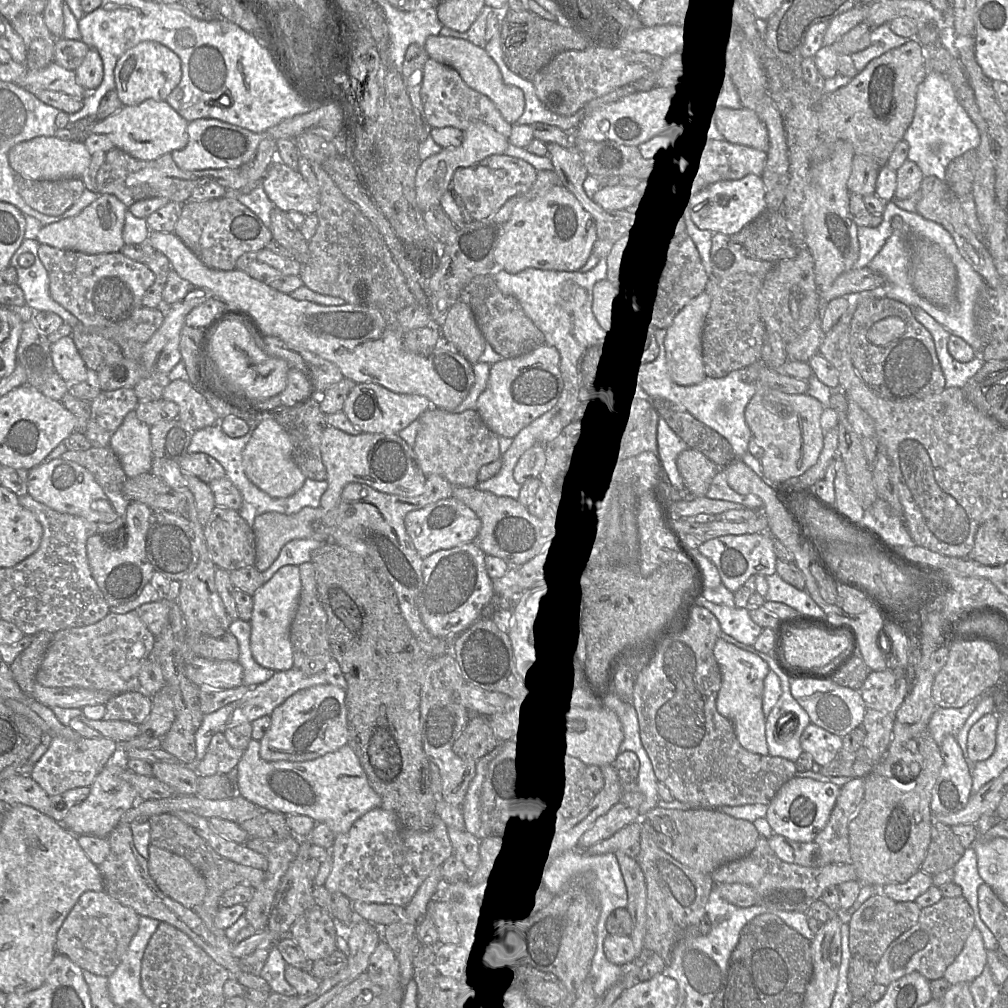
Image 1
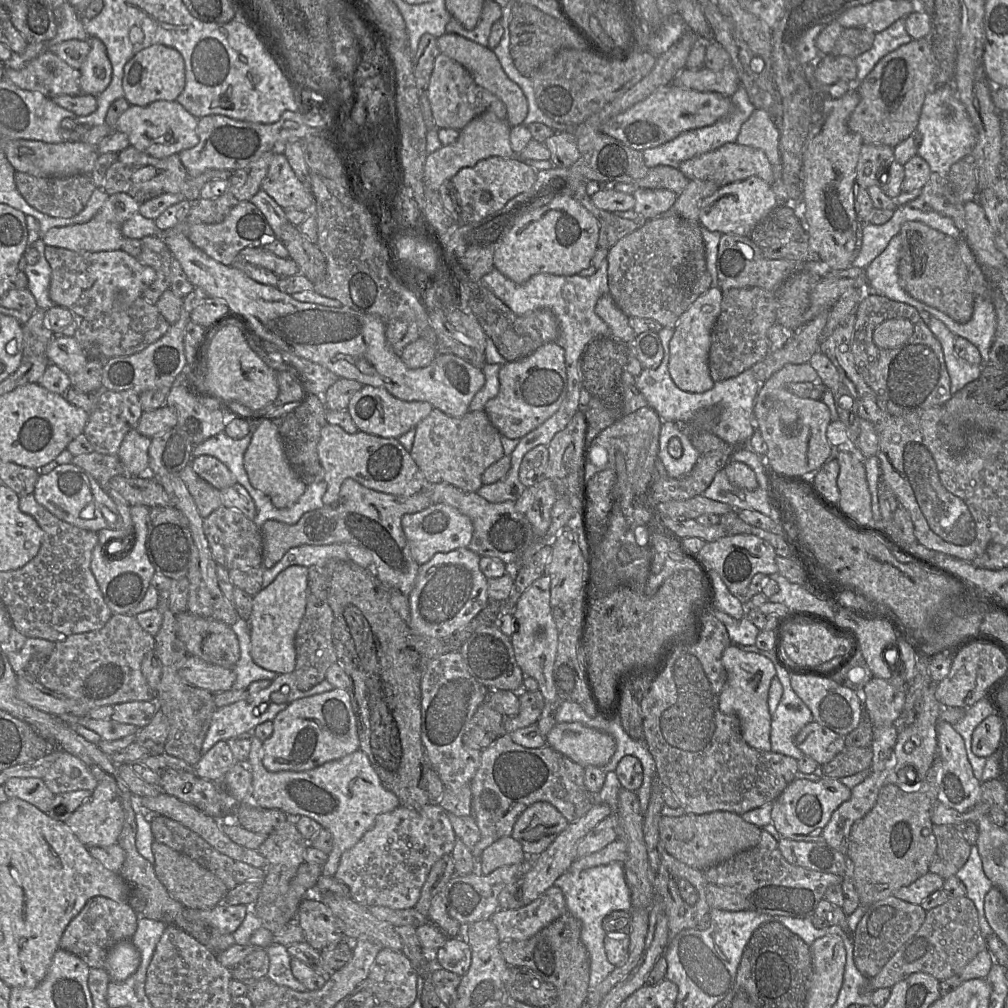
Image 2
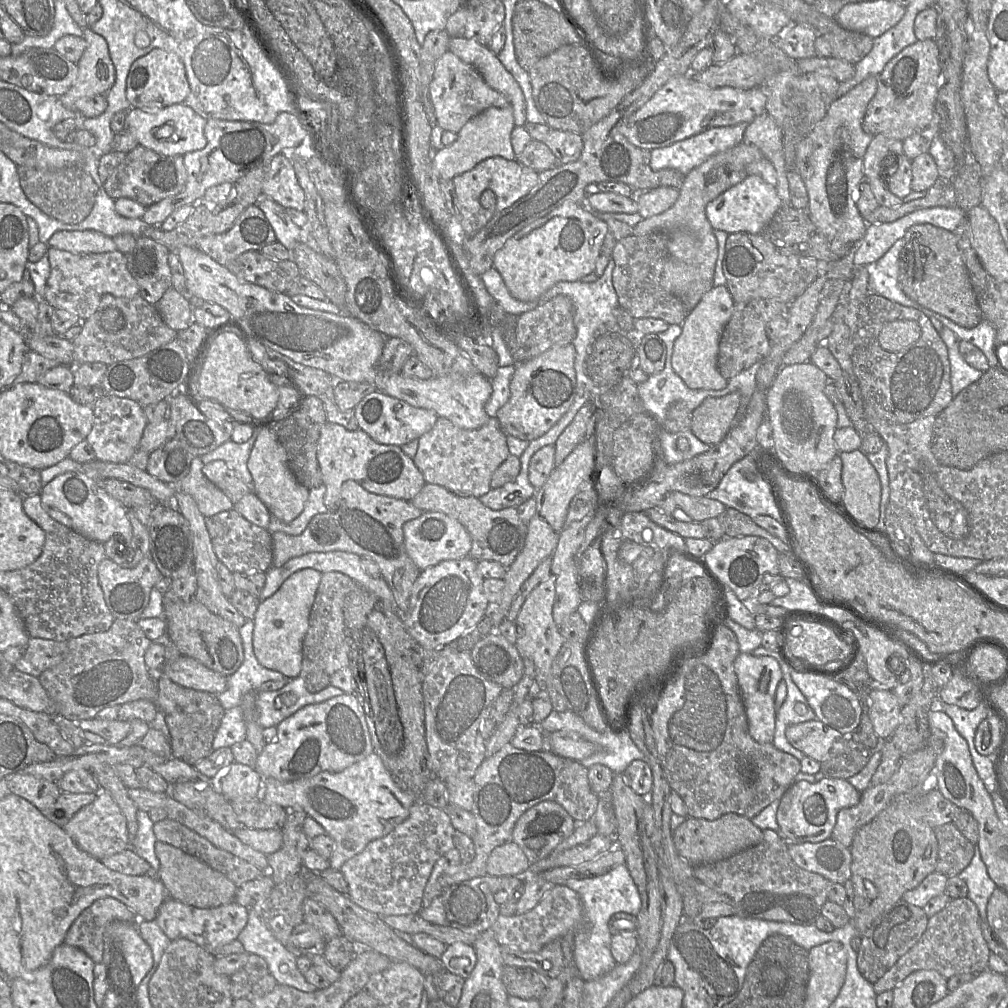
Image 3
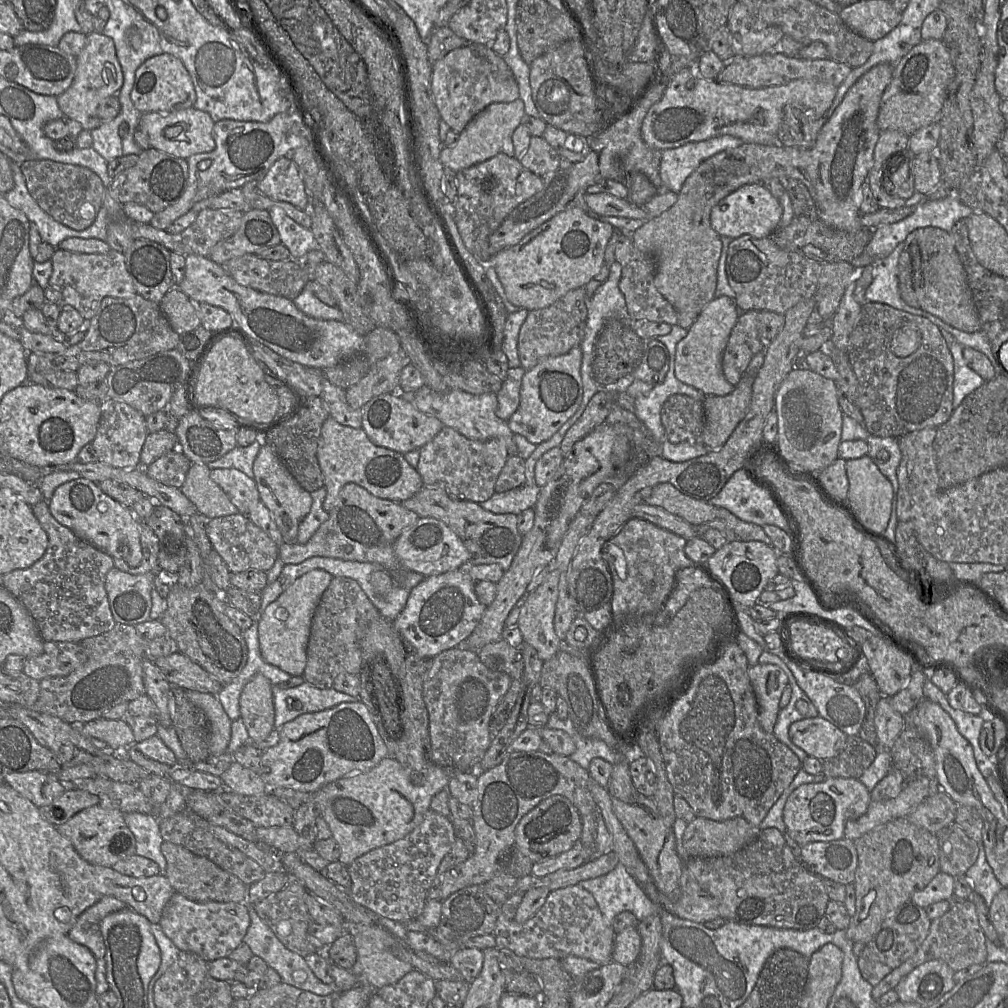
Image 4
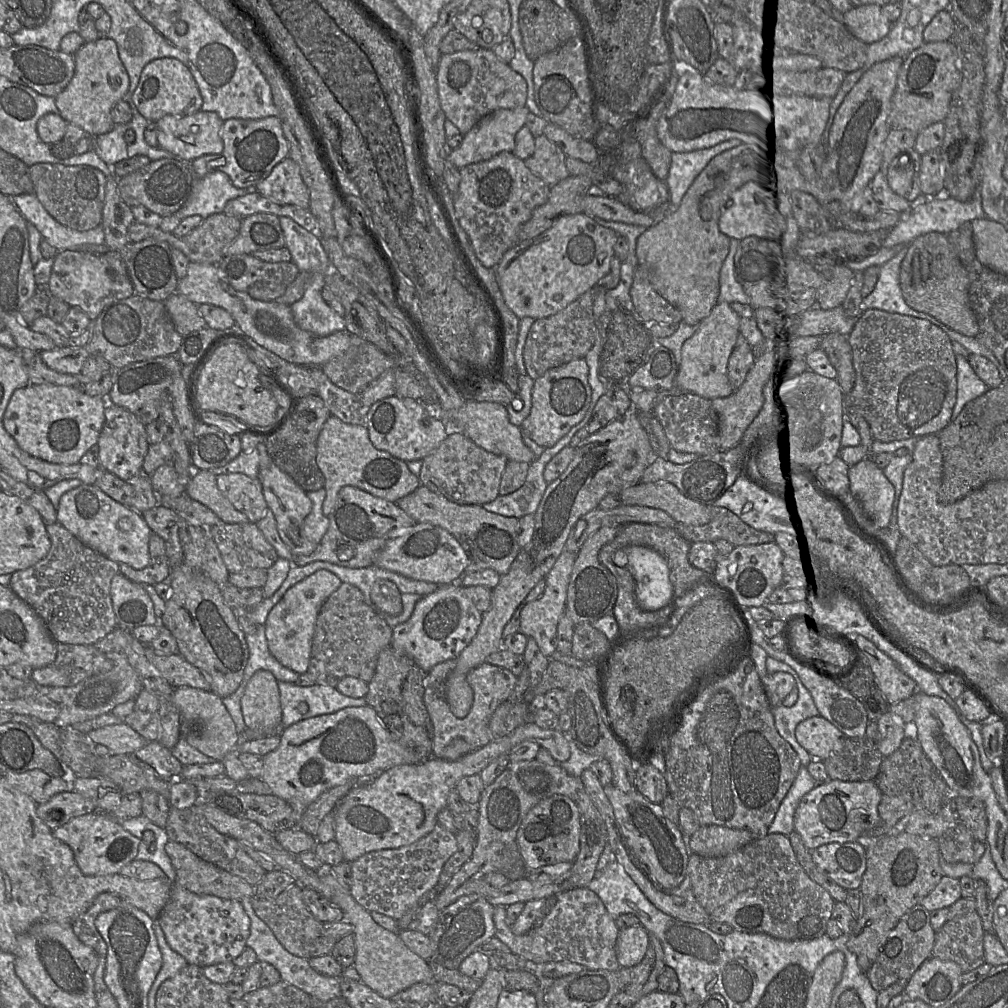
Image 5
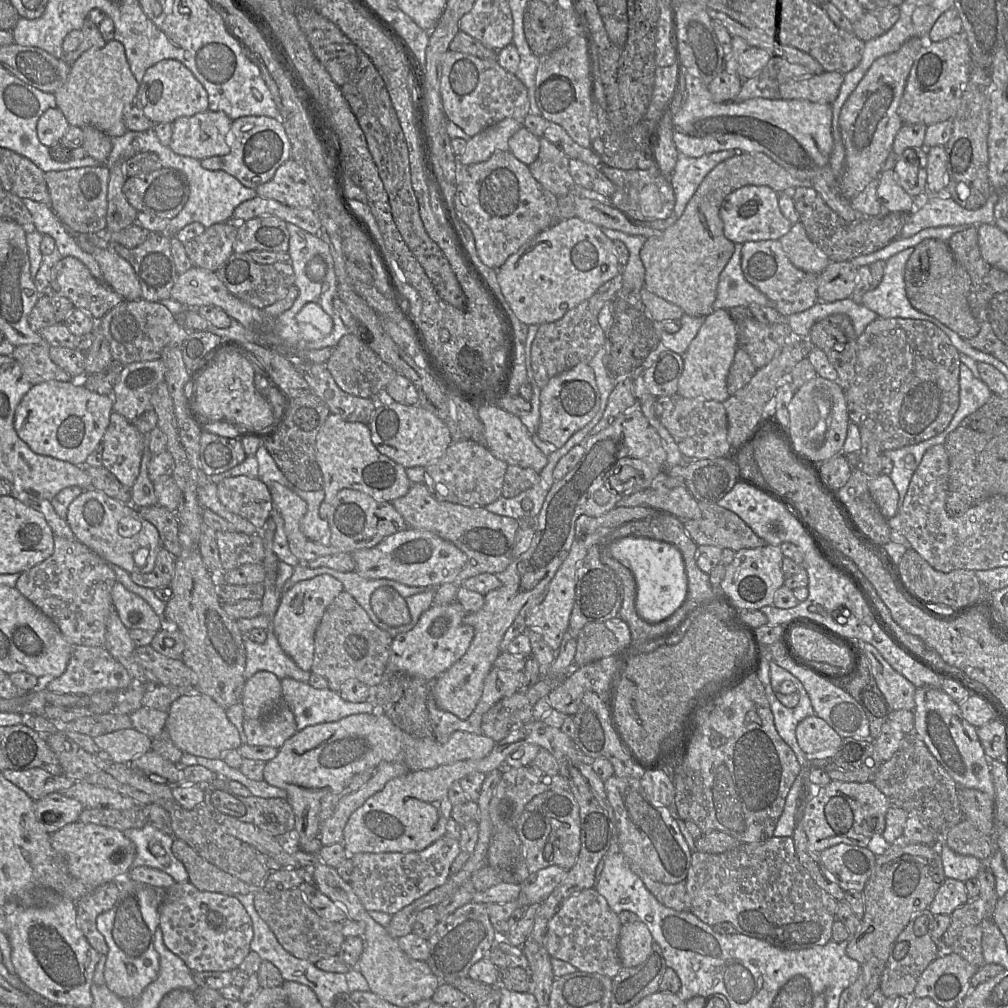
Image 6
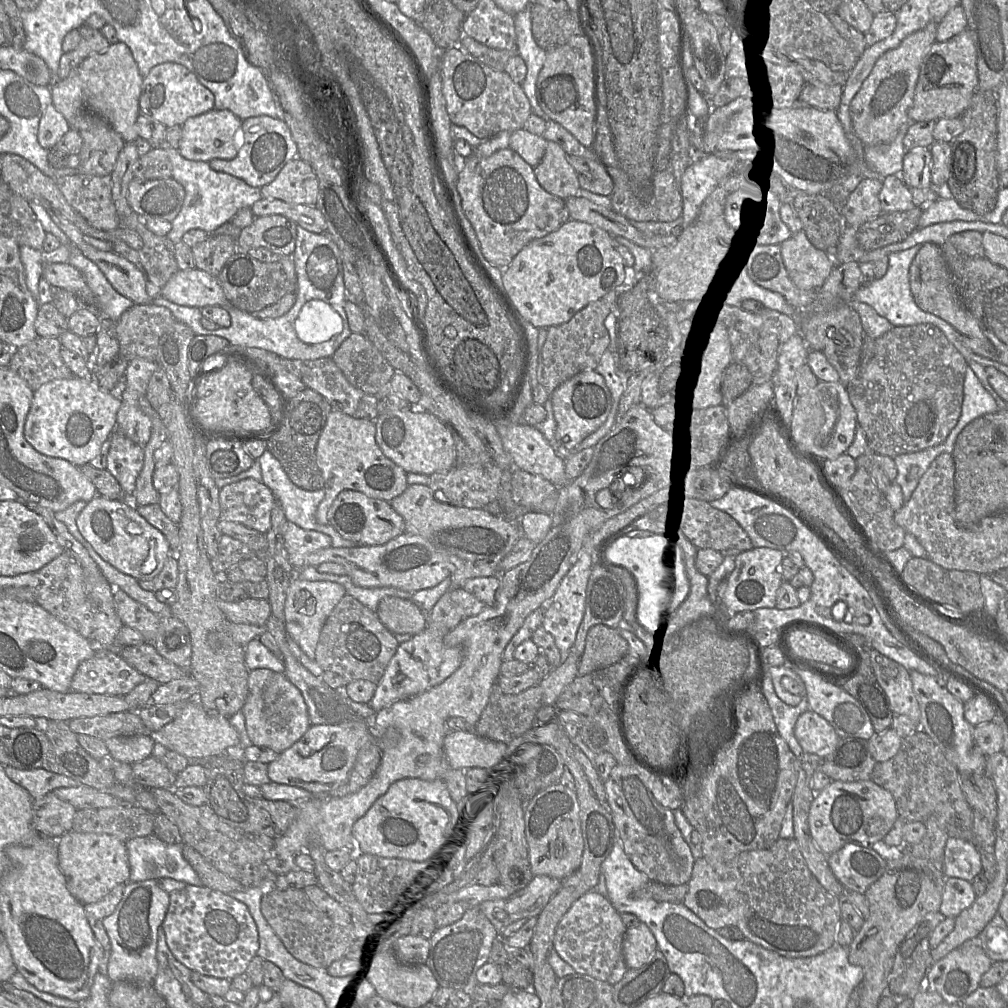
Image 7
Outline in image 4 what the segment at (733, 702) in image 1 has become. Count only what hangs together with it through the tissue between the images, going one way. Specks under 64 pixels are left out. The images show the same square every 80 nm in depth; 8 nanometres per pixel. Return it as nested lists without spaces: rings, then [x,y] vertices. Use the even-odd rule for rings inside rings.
[[[760,663],[749,666],[748,676],[758,705],[758,721],[764,731],[773,733],[788,677],[779,666]]]

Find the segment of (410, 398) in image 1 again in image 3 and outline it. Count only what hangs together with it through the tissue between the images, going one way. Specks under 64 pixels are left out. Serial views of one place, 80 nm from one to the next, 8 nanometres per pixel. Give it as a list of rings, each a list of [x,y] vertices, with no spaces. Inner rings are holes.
[[[379,390],[366,395],[353,409],[353,412],[359,429],[367,433],[374,441],[399,447],[412,440],[418,440],[433,428],[439,417],[432,410],[411,406]]]

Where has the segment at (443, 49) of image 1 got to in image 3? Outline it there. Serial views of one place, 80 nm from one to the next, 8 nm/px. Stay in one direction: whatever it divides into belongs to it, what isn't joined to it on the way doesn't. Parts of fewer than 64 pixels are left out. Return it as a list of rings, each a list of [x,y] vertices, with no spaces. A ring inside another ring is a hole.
[[[451,37],[449,51],[473,66],[491,88],[508,98],[513,108],[515,126],[525,125],[526,104],[523,92],[513,75],[488,46],[472,39]]]

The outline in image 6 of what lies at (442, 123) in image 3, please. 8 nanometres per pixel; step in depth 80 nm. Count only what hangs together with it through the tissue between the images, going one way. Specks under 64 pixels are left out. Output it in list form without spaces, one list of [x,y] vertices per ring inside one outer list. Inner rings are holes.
[[[448,50],[444,55],[440,95],[446,118],[459,126],[469,137],[506,118],[513,118],[523,123],[529,114],[527,89],[515,74],[502,68],[497,60],[481,59],[458,51]]]

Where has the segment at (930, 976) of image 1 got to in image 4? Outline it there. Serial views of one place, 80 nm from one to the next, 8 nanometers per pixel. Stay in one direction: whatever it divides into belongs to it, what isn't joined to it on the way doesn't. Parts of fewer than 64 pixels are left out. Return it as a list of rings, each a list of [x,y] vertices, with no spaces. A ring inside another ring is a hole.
[[[968,898],[951,905],[944,915],[931,921],[929,933],[915,954],[874,986],[872,997],[878,1005],[878,1000],[882,995],[894,990],[902,978],[925,962],[941,960],[955,972],[973,964],[985,964],[987,963],[986,957],[986,937],[978,923],[976,907],[972,900]]]

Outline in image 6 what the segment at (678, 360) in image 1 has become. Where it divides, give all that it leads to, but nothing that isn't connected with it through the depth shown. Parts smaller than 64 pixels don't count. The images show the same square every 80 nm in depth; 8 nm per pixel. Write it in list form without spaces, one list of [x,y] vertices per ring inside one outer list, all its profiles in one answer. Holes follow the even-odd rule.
[[[718,309],[705,316],[699,331],[682,355],[684,365],[678,380],[677,393],[686,398],[725,401],[730,396],[726,382],[737,348],[736,321],[729,311]]]

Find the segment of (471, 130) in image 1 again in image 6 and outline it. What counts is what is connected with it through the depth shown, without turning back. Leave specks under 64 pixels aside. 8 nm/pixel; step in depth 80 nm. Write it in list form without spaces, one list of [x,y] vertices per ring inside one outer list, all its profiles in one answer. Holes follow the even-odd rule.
[[[506,118],[489,126],[480,133],[471,137],[461,155],[456,155],[460,165],[471,165],[486,161],[497,151],[508,151],[508,141],[523,123]]]

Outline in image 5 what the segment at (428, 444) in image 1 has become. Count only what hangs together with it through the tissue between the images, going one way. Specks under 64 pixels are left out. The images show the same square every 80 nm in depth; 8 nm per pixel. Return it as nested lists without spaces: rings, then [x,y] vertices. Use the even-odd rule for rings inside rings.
[[[450,432],[440,446],[422,459],[419,479],[423,486],[458,504],[483,505],[499,495],[508,459],[488,452],[459,432]]]

